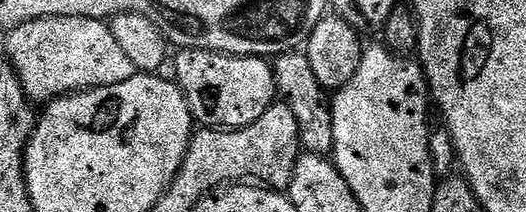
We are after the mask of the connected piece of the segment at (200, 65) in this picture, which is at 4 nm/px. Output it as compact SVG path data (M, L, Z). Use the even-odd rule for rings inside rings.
M181 49L172 62L177 72L175 81L189 101L193 120L198 126L217 130L241 129L253 124L271 108L277 97L272 64L264 57L235 57L232 53L216 53L210 49Z

